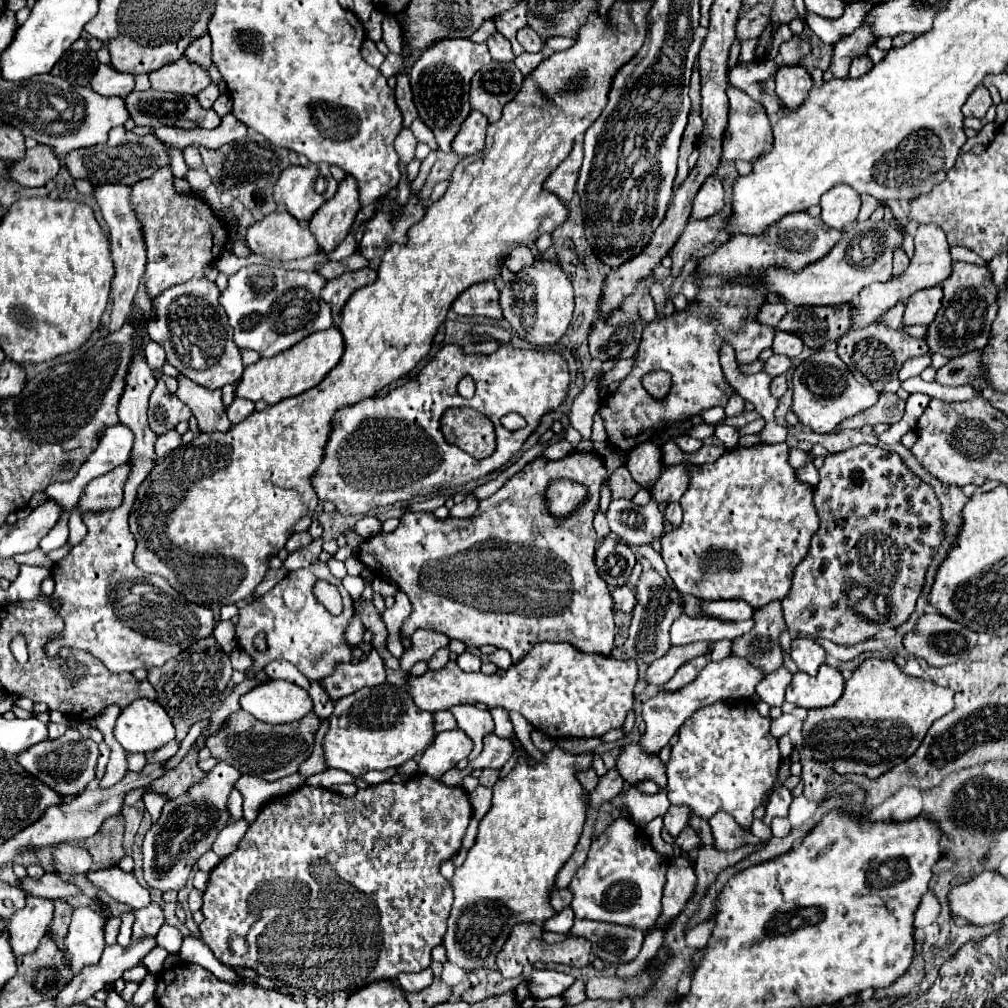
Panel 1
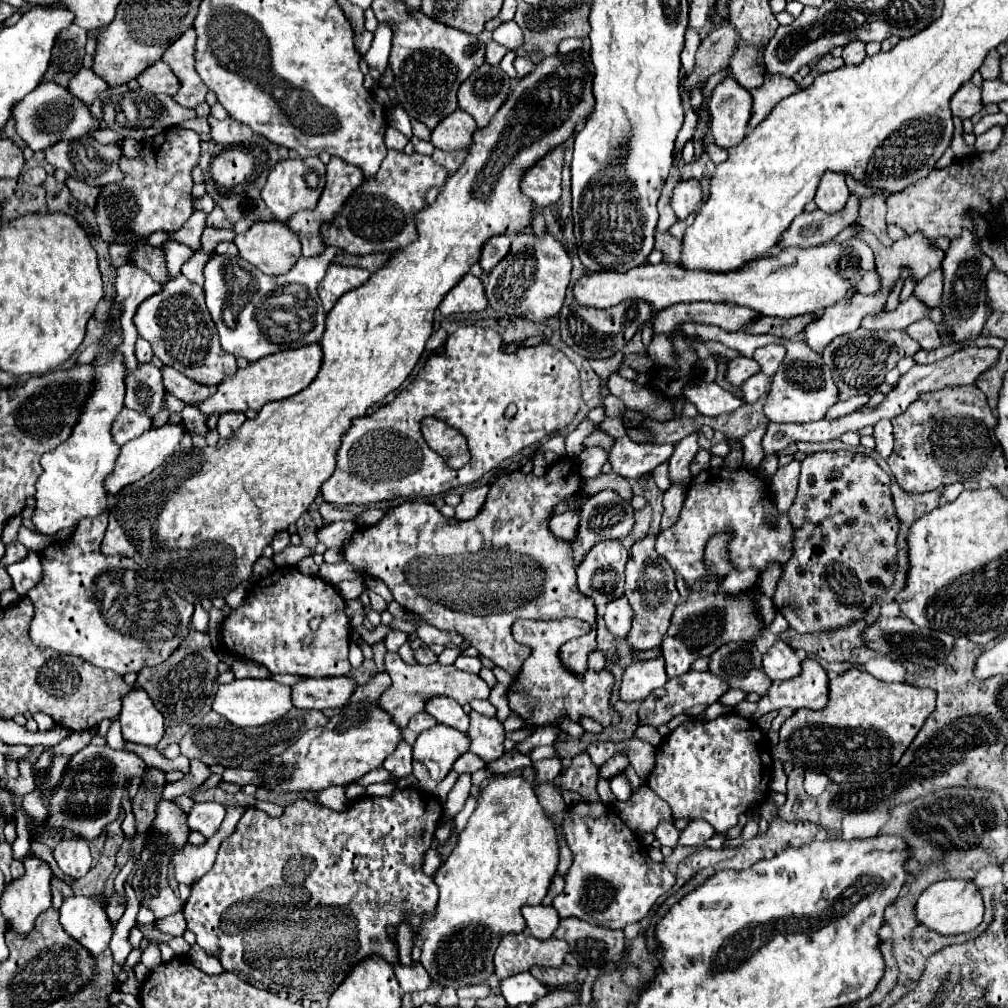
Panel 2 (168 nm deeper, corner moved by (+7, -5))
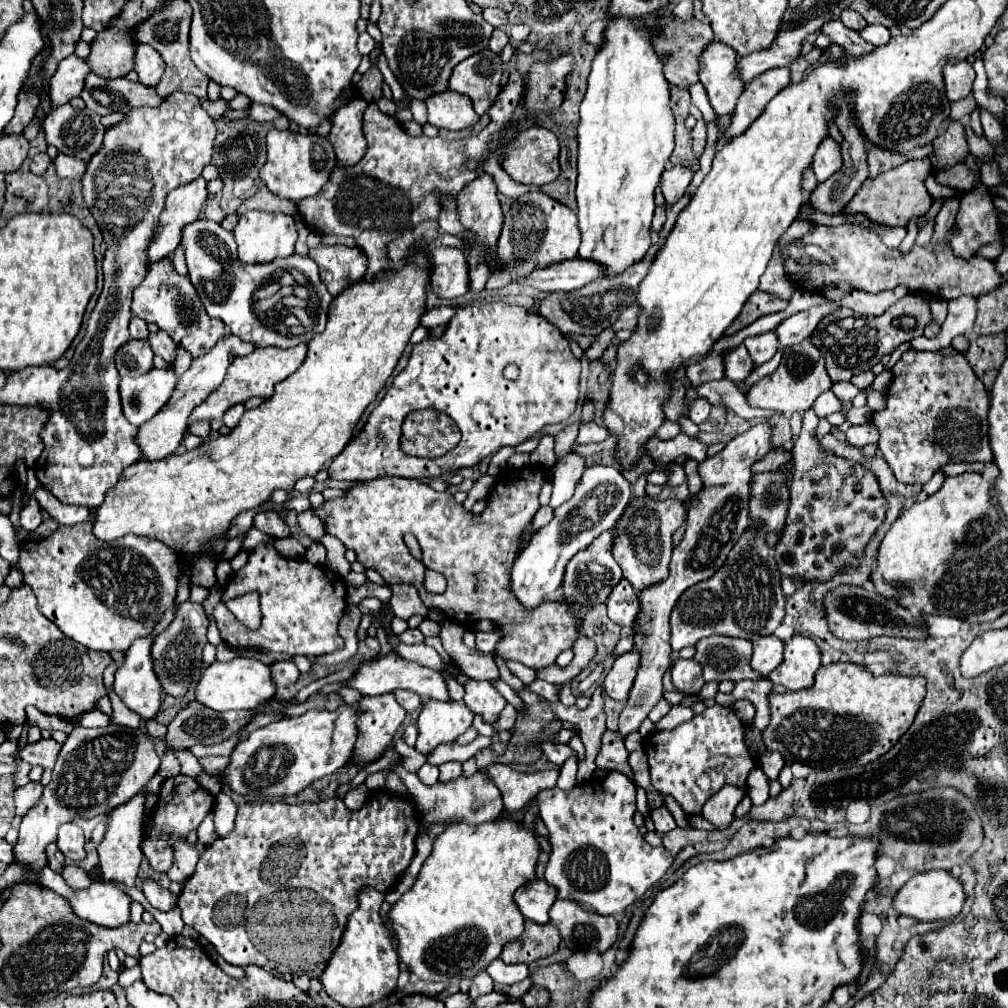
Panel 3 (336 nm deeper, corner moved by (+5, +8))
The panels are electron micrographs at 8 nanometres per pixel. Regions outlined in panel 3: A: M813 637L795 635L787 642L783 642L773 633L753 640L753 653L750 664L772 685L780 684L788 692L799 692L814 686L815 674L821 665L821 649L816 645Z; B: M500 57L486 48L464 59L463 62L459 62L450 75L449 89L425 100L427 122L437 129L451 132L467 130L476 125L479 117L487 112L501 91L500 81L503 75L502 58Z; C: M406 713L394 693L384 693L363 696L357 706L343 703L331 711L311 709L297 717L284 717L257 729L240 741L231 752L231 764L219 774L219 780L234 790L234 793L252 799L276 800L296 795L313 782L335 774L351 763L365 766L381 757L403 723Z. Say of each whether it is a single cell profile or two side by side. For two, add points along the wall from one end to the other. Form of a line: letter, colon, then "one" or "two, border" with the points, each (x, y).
A: two, border (785, 642), (781, 662), (767, 677)
B: two, border (448, 89), (464, 93), (472, 103), (472, 109), (478, 117)
C: two, border (358, 705), (360, 712), (356, 723), (358, 732), (354, 746), (353, 762)

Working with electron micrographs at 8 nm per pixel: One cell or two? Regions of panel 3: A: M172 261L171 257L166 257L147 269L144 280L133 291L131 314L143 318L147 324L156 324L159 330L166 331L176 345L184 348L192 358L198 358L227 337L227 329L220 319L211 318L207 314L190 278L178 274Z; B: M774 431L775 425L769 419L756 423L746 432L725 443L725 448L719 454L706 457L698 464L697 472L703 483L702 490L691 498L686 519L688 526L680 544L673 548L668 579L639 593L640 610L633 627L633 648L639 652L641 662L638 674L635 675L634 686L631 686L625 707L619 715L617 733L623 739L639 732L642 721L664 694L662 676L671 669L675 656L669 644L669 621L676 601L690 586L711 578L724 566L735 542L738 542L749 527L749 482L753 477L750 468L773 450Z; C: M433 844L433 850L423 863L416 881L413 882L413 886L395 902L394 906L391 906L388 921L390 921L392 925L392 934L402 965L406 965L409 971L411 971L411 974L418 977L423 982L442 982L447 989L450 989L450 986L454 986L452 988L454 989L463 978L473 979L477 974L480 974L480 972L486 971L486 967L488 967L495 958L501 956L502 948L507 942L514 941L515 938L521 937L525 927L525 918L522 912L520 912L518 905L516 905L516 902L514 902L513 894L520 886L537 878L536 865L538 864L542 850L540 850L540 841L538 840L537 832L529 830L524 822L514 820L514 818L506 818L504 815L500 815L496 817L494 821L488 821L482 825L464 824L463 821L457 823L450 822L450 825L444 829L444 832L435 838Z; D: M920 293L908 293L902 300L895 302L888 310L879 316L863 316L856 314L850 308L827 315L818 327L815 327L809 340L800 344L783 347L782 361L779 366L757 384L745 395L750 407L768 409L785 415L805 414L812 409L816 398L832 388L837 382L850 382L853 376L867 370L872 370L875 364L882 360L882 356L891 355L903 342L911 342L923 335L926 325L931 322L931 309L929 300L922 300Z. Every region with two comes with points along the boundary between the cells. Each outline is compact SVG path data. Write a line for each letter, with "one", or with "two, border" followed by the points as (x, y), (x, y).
A: one
B: one
C: one
D: two, border (809, 339), (821, 352), (825, 362), (825, 370), (832, 384)

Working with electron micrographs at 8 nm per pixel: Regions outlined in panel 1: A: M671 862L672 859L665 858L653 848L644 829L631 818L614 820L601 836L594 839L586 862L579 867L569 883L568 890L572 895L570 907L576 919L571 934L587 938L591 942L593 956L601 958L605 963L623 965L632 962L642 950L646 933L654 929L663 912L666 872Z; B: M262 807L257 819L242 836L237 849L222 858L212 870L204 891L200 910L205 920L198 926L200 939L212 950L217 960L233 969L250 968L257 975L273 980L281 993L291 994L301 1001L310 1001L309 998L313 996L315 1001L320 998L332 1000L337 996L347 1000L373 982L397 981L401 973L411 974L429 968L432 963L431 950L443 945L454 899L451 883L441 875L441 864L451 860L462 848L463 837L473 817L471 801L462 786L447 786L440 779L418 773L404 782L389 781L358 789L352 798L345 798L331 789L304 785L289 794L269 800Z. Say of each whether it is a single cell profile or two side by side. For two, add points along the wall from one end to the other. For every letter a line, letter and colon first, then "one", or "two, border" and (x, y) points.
A: two, border (576, 919), (585, 918), (587, 920), (630, 925), (633, 928), (642, 929), (646, 932)
B: one

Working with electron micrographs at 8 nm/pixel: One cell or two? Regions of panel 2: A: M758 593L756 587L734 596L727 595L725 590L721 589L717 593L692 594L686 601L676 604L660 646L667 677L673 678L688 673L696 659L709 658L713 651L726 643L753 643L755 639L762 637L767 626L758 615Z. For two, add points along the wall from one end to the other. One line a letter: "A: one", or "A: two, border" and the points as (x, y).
A: one

